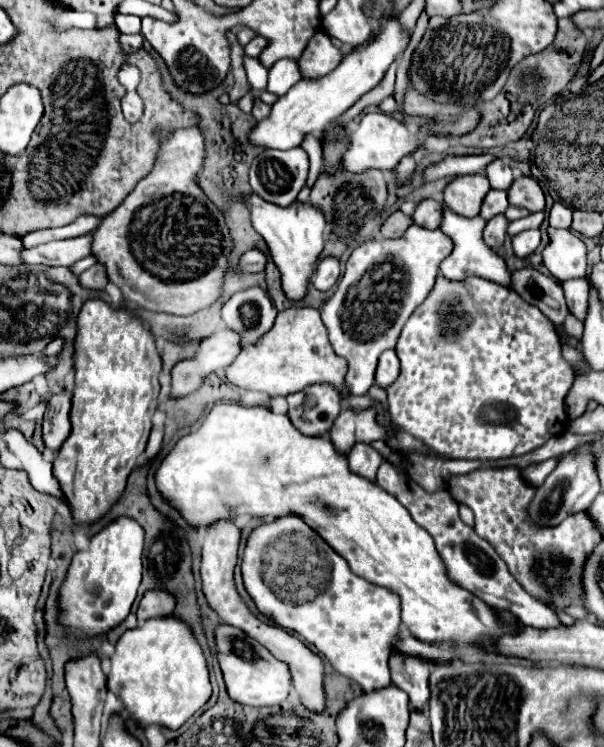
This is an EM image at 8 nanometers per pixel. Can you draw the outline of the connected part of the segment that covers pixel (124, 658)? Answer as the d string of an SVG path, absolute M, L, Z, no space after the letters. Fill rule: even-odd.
M176 617L150 619L142 627L126 631L116 643L116 653L110 657L110 663L112 667L108 673L108 691L112 691L120 699L124 711L136 719L136 725L140 729L158 725L176 731L210 699L212 693L202 649L196 643L192 631Z

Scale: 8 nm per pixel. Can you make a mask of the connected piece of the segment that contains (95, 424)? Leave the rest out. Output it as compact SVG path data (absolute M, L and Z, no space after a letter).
M90 299L88 303L84 303L78 319L78 335L74 345L76 389L72 395L70 411L72 431L68 439L62 443L52 463L52 475L60 485L74 525L94 525L110 511L112 505L118 503L120 495L126 489L126 479L130 471L136 467L140 455L146 449L146 441L152 427L150 417L158 407L160 391L158 377L162 371L162 361L156 351L154 337L144 327L140 317L124 309L112 309L108 303L100 299Z

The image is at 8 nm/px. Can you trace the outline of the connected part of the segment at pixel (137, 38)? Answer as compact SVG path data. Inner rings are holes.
M120 35L120 47L126 55L136 53L142 47L142 35Z

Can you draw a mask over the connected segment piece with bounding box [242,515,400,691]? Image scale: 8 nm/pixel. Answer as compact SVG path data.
M276 517L248 535L242 579L262 615L304 637L340 675L356 681L364 691L392 685L388 643L400 629L400 597L354 575L346 559L300 517Z

